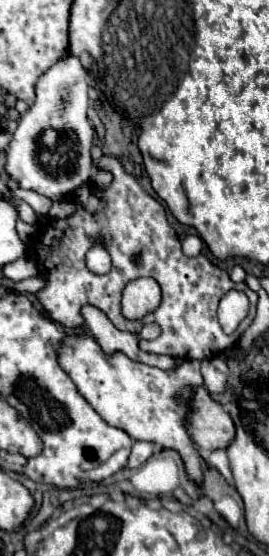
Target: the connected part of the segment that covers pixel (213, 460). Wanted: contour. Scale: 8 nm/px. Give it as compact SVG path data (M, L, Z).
M214 449L206 461L208 461L208 465L216 467L216 469L226 477L228 483L232 483L232 473L230 473L228 457L226 457L226 451L224 451L224 449Z

